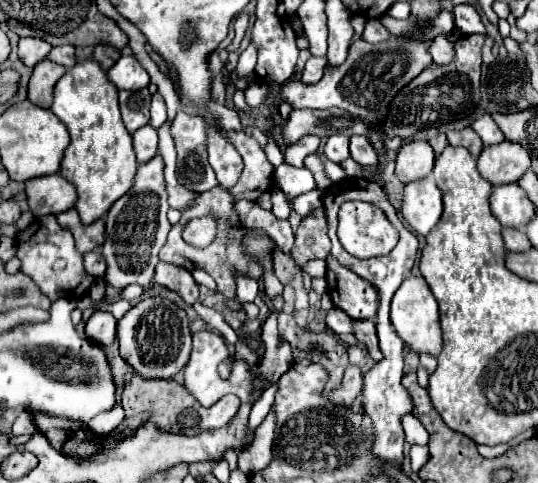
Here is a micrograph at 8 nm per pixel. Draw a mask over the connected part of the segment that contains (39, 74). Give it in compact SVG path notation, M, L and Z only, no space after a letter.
M42 60L34 66L34 74L28 82L28 100L40 108L52 106L52 88L66 74L66 68L52 62Z

